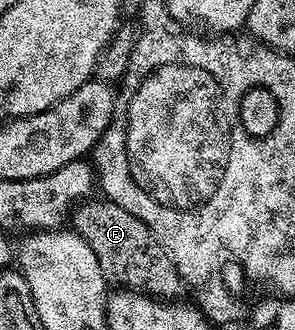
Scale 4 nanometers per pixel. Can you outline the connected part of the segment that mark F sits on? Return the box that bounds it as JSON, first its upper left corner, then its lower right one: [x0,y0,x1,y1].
[72,197,188,301]

